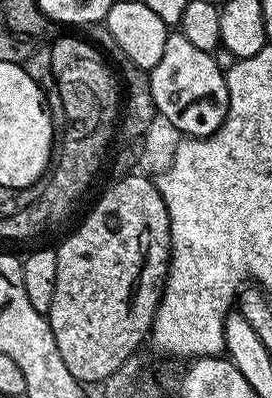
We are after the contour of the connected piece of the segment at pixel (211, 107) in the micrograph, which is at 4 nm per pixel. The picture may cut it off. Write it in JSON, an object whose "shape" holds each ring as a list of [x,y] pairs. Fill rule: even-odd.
{"shape":[[[180,32],[169,33],[164,55],[150,75],[150,91],[157,113],[171,122],[187,137],[206,137],[214,134],[226,118],[228,90],[225,73],[207,50],[193,47]]]}

